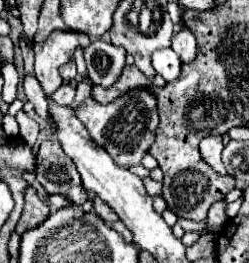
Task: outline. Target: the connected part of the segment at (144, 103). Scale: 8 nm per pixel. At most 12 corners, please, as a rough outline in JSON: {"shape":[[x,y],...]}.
{"shape":[[146,87],[76,117],[120,167],[154,143],[158,105]]}

